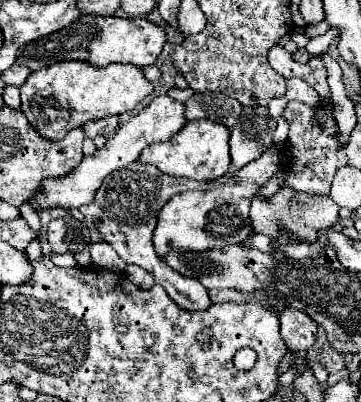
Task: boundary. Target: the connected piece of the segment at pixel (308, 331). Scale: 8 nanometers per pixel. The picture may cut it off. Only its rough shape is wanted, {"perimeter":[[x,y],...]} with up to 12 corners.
{"perimeter":[[288,308],[280,314],[280,336],[288,350],[316,342],[316,322]]}

